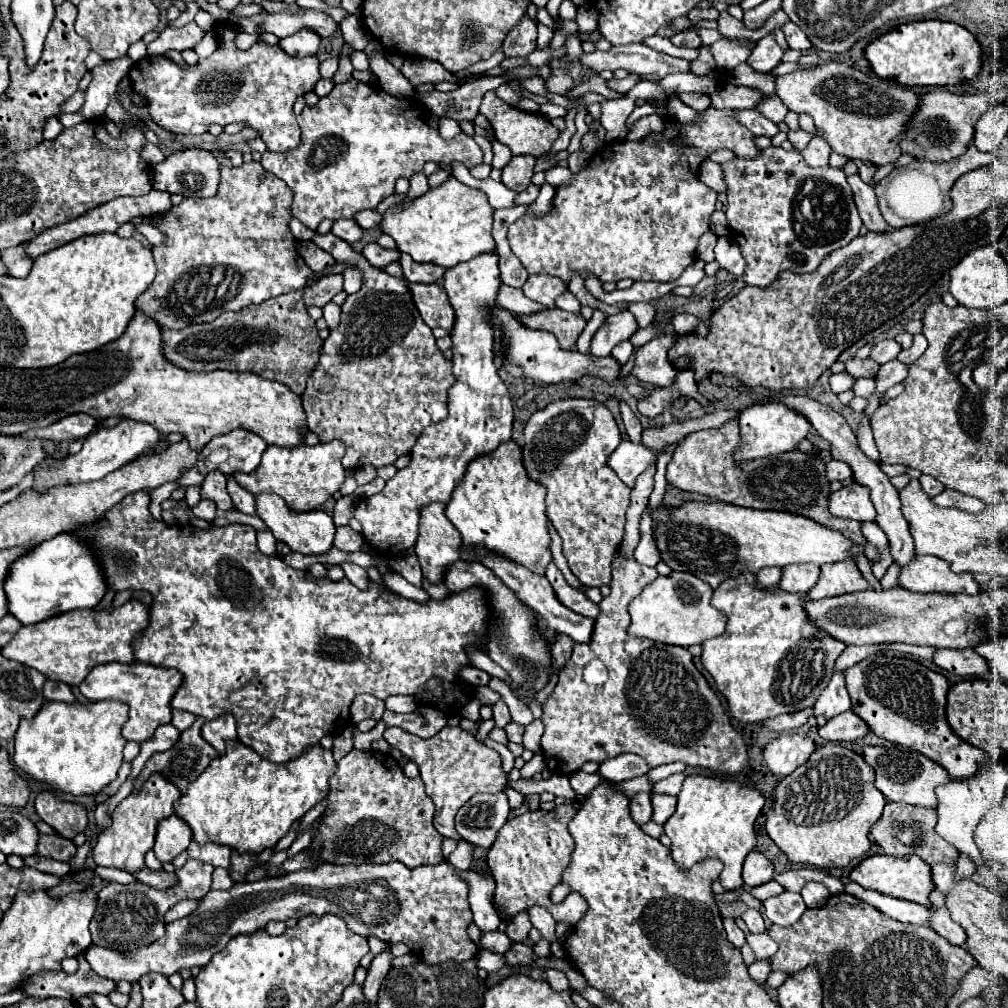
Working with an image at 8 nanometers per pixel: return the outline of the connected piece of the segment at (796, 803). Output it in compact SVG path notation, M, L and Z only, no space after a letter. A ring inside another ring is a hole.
M818 746L808 758L808 764L802 764L792 774L784 776L774 788L774 806L766 814L766 832L792 862L810 864L824 870L842 868L870 850L868 834L880 820L884 806L886 798L874 786L874 768L866 764L864 756L844 746Z

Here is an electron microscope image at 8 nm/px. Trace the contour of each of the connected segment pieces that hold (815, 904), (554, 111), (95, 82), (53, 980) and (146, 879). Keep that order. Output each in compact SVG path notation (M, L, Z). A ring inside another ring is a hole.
M808 882L802 890L802 898L806 902L808 908L820 908L826 904L826 900L830 898L830 892L824 884L818 884L818 882Z
M540 104L540 114L548 120L552 118L558 118L558 116L566 116L566 108L560 108L560 106L554 106L554 104Z
M122 56L118 60L108 60L100 66L94 66L90 72L94 72L94 78L86 90L86 102L78 110L84 118L100 118L110 102L110 96L116 94L118 82L128 74L130 66L134 62L128 56Z
M85 951L76 956L78 961L78 972L68 976L66 972L58 972L52 976L36 976L36 980L32 980L32 984L28 984L26 994L32 998L48 998L48 996L56 996L56 998L68 998L68 1000L78 1000L84 994L90 992L98 992L98 994L108 994L112 992L112 980L98 976L90 964L86 962L84 956Z
M142 868L140 872L134 872L134 876L136 876L140 882L144 882L144 884L156 888L156 890L166 890L168 886L172 888L172 886L176 884L176 874L168 874L168 872L164 872L164 870L152 872L150 868Z

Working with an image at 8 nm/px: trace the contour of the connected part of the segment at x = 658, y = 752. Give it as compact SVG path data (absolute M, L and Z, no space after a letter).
M620 554L614 560L610 582L612 592L600 602L600 616L596 618L592 642L574 646L572 658L564 664L558 684L542 706L544 734L540 746L546 768L552 774L570 776L586 762L602 764L604 760L624 752L638 754L650 768L670 762L684 762L690 768L704 768L722 776L734 776L746 768L748 752L744 738L732 728L720 698L710 688L706 678L696 670L692 654L680 646L656 644L640 638L632 640L632 636L626 634L630 626L628 604L656 578L656 568L642 566L636 560L626 560Z

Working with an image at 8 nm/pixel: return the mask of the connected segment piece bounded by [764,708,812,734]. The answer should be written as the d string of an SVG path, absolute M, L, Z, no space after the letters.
M806 708L804 712L796 712L796 714L788 714L788 716L776 716L772 720L766 720L764 728L778 732L778 734L780 732L794 732L800 726L804 726L810 716L812 716L812 708Z

